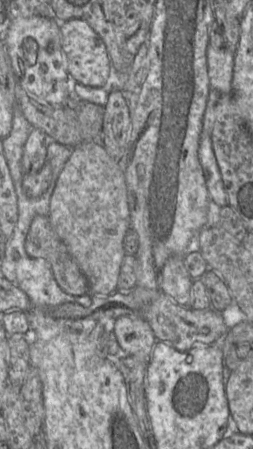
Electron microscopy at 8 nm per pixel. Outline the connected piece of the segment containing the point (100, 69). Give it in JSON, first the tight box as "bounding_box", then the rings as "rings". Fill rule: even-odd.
{"bounding_box":[60,19,110,87],"rings":[[[80,19],[65,21],[60,33],[68,73],[81,85],[104,87],[110,76],[110,58],[101,37]]]}

